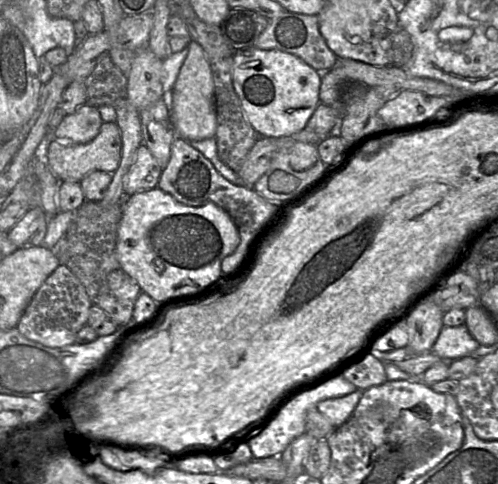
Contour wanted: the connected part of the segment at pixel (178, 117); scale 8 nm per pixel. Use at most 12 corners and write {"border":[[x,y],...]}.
{"border":[[198,42],[173,88],[171,121],[186,141],[216,138],[211,66]]}

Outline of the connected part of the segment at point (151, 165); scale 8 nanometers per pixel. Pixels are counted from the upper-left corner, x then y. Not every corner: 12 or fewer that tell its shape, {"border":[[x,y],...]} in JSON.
{"border":[[145,144],[124,178],[124,197],[158,187],[162,167]]}

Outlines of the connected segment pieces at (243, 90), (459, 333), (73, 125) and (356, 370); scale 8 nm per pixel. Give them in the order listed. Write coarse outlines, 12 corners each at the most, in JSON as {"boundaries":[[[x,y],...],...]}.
{"boundaries":[[[282,50],[235,51],[232,78],[261,136],[303,130],[321,72]],[[466,324],[444,326],[432,352],[443,360],[472,356],[480,346]],[[83,104],[65,115],[55,139],[91,142],[103,124],[98,108]],[[374,355],[342,376],[361,391],[388,381]]]}

